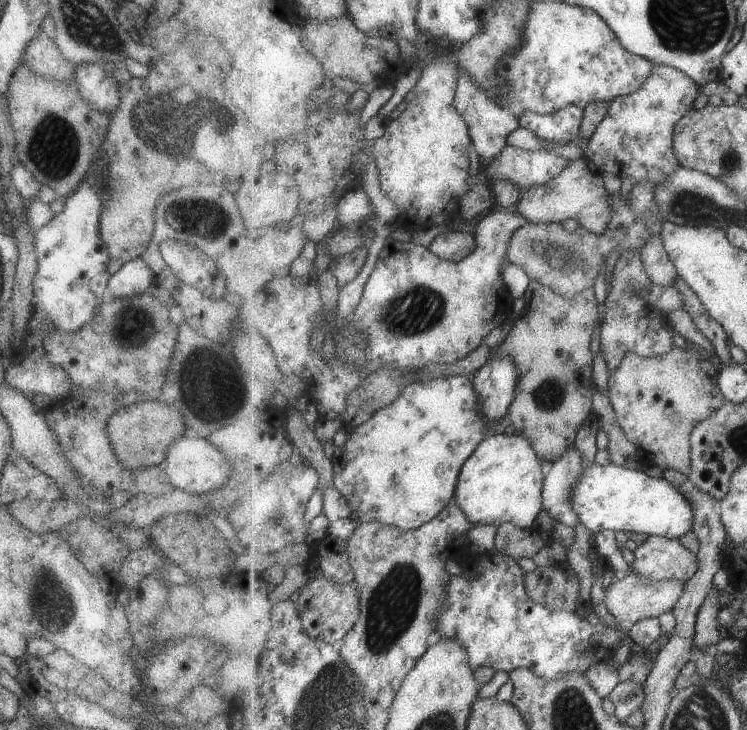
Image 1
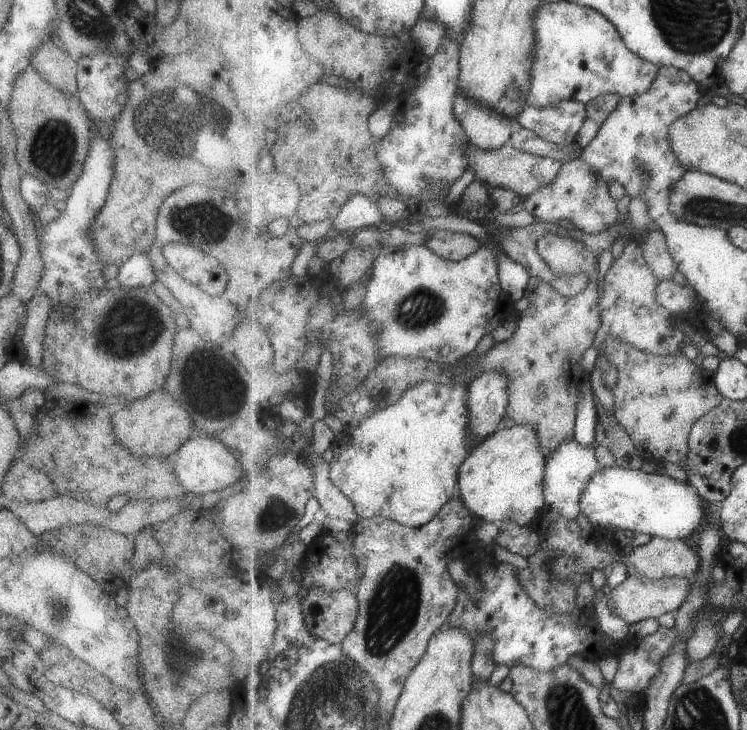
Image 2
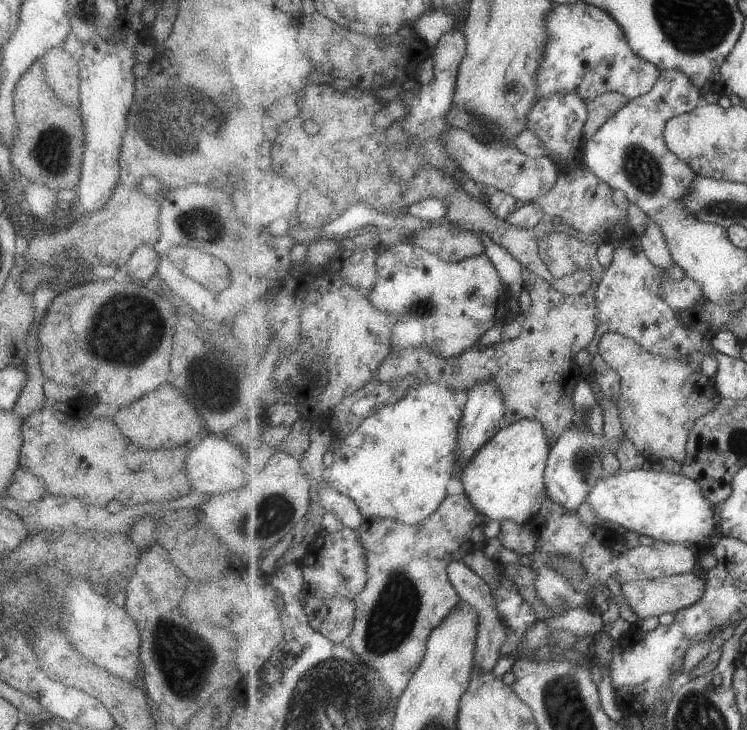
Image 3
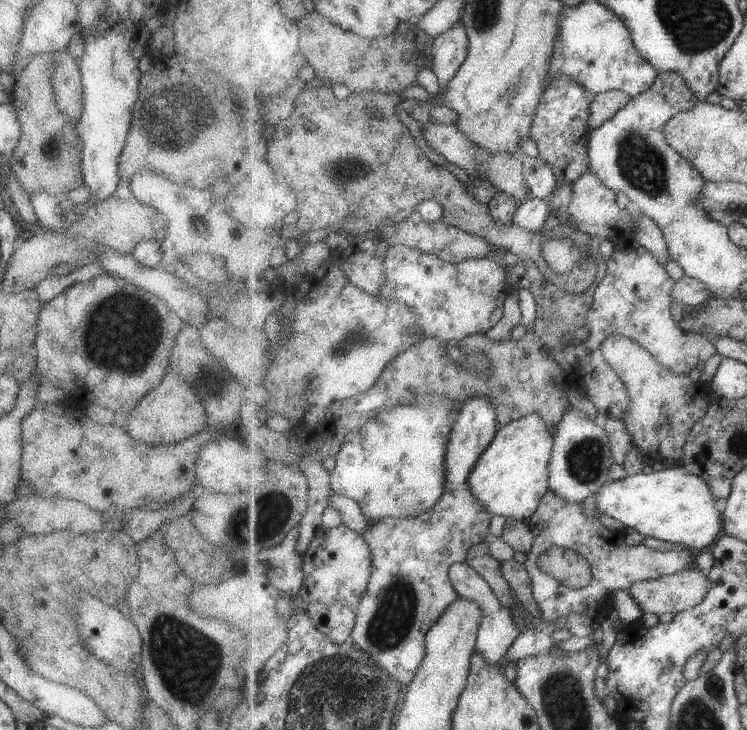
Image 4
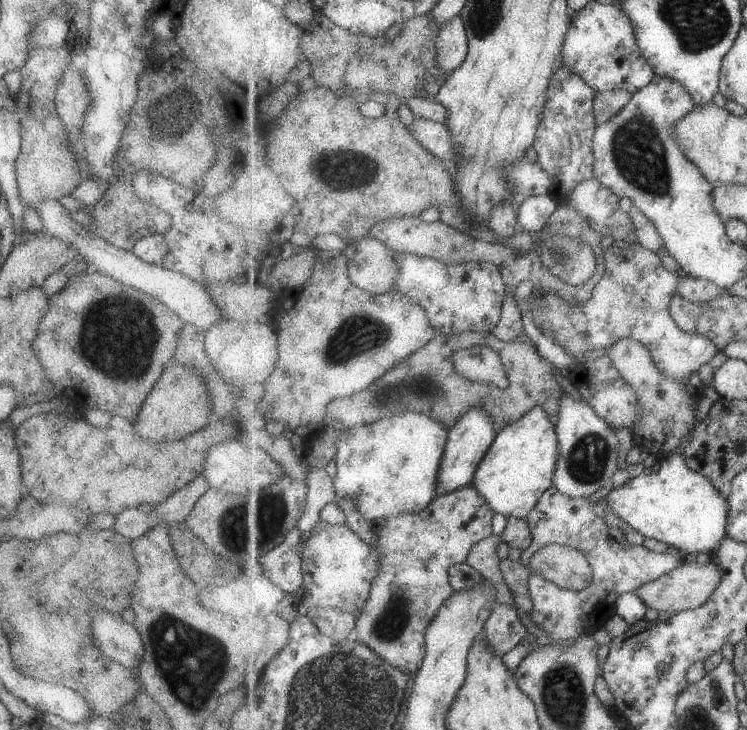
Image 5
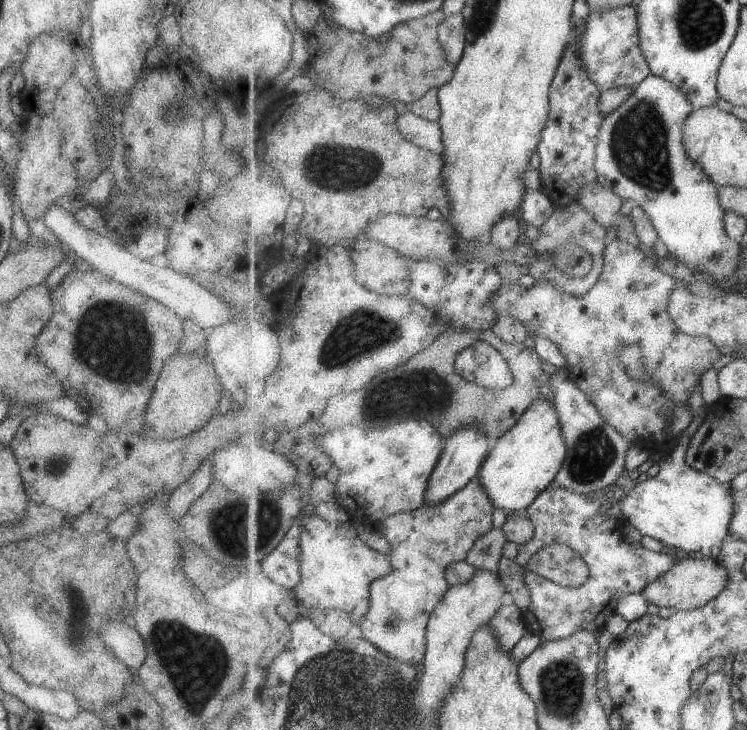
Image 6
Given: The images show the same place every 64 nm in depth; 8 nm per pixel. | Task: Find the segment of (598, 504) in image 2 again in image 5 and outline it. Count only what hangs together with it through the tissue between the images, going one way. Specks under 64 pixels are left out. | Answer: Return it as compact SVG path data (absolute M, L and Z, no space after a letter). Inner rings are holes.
M693 426L682 436L681 450L663 460L663 466L656 474L645 472L626 485L613 488L602 500L625 522L625 527L633 528L647 538L667 543L679 552L689 553L689 556L697 553L711 556L728 536L730 504L726 493L721 492L708 476L695 472L687 464L685 450L692 441L695 429Z

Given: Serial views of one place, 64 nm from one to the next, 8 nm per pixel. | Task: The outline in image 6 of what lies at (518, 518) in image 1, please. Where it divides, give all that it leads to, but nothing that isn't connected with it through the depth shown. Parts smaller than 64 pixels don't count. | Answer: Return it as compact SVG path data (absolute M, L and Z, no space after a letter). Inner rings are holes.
M537 399L513 428L493 442L478 477L488 490L495 508L504 508L507 512L523 511L556 480L567 455L568 446L554 402Z

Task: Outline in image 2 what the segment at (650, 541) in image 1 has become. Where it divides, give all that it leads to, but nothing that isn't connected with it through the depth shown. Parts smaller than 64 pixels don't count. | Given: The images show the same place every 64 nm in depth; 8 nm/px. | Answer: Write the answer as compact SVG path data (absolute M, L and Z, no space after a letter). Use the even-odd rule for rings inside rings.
M545 508L539 524L542 536L541 549L549 550L555 554L554 559L543 564L551 570L553 578L557 582L575 582L579 588L583 582L589 582L593 572L601 572L604 575L611 573L615 568L615 561L622 561L630 576L644 577L650 580L661 580L667 577L681 577L693 579L698 574L700 558L698 551L690 547L683 540L666 540L653 537L651 542L633 549L628 556L623 556L620 547L611 542L599 542L593 538L585 538L581 532L581 526L577 520L565 520L557 510Z

